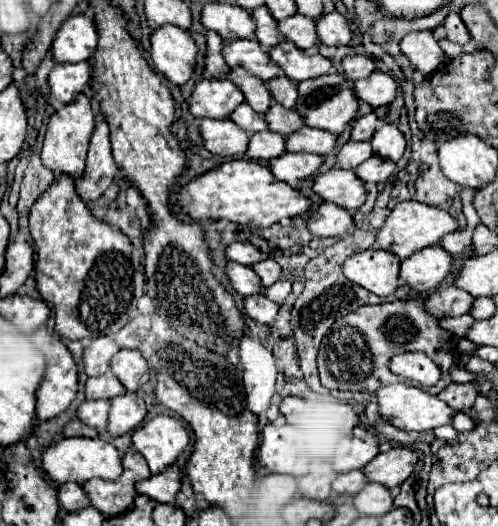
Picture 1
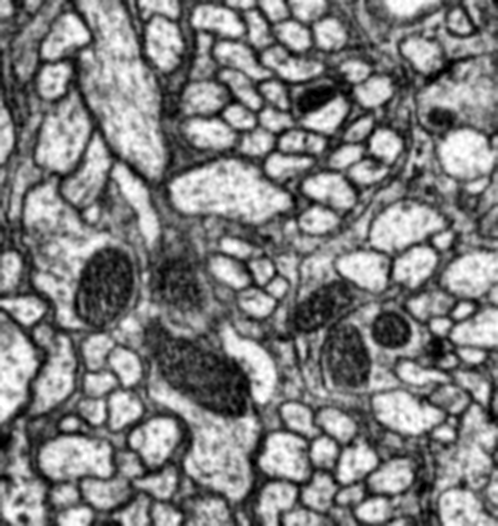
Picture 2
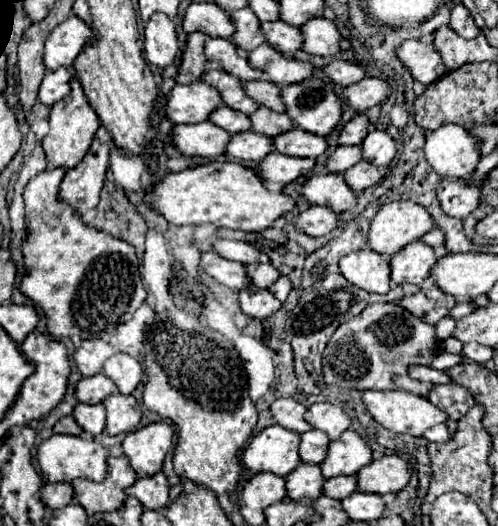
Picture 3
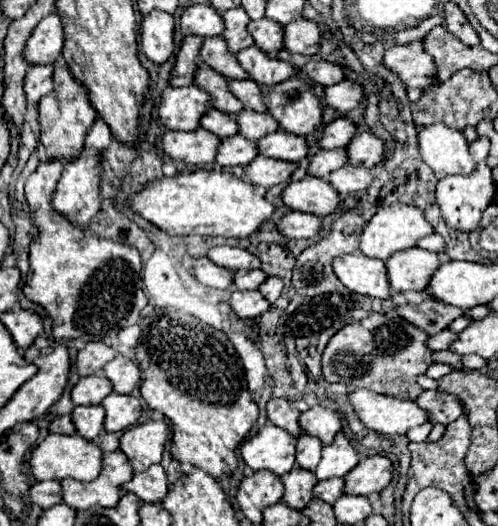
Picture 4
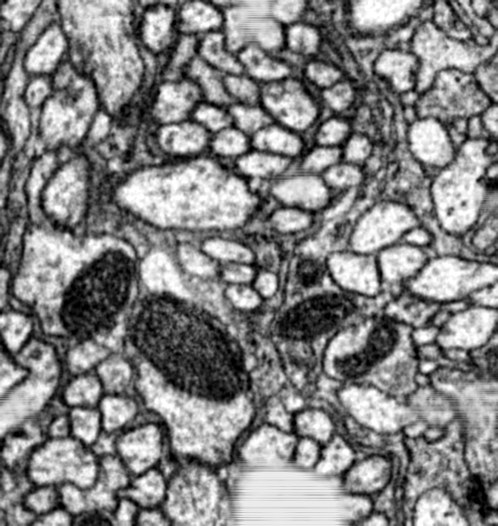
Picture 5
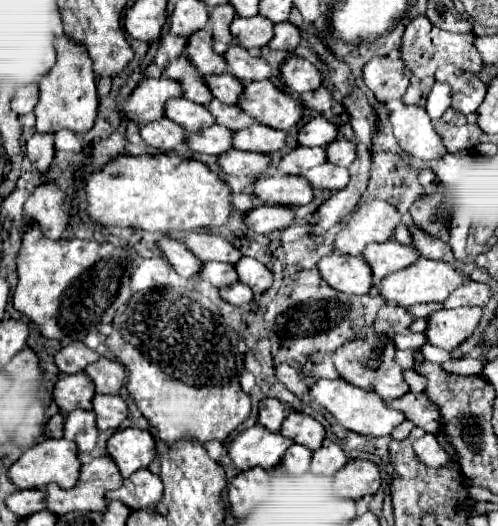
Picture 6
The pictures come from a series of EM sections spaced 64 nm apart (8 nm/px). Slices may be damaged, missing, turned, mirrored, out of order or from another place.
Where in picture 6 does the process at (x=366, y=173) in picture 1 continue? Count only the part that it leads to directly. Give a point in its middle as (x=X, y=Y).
(x=332, y=179)

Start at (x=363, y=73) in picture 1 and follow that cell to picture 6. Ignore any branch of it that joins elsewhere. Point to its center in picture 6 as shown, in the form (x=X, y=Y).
(x=299, y=75)

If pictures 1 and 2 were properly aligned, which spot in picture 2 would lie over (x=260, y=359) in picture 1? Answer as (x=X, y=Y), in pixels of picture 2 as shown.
(x=262, y=360)

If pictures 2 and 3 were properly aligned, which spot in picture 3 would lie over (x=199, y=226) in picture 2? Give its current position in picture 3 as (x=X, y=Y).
(x=202, y=232)

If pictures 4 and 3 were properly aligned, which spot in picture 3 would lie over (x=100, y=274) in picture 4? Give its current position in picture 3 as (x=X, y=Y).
(x=93, y=270)

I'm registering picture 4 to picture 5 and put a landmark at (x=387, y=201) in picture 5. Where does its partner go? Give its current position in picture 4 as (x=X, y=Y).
(x=389, y=205)

